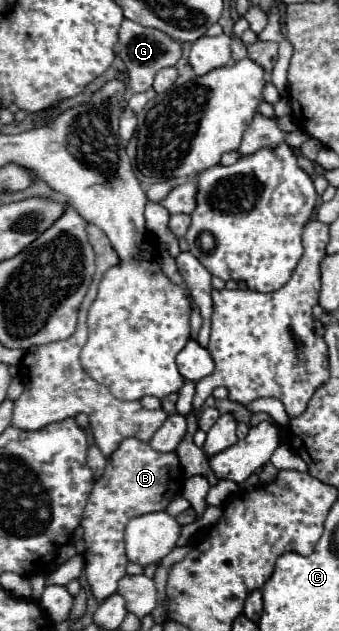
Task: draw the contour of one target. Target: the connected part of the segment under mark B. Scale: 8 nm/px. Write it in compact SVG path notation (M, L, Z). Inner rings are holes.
M125 439L119 449L107 459L103 477L93 485L87 507L83 511L83 541L85 541L85 575L87 583L99 603L117 591L117 583L125 577L125 525L129 519L165 511L165 507L183 489L183 469L175 453L159 453L139 439Z

